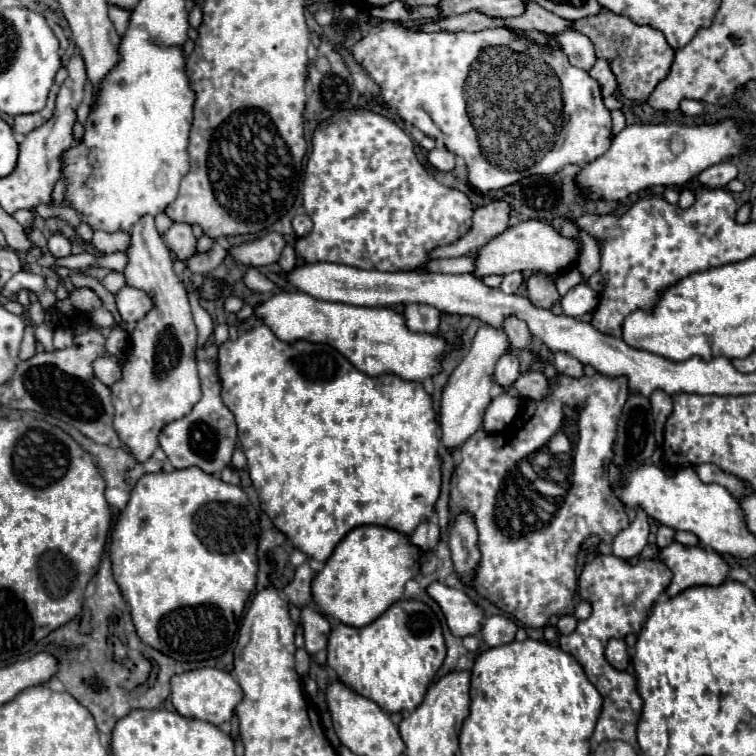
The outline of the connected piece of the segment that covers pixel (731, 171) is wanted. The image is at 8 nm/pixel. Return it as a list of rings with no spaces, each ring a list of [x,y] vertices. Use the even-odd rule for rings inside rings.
[[[724,160],[720,164],[714,164],[710,168],[706,168],[698,180],[700,184],[708,186],[708,188],[724,188],[730,180],[734,180],[738,176],[738,168],[732,160]]]

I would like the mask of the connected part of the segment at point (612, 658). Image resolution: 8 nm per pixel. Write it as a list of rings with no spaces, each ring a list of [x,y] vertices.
[[[612,638],[606,646],[606,658],[608,662],[616,668],[616,670],[626,670],[628,668],[628,652],[626,652],[626,642],[624,640],[616,640]]]

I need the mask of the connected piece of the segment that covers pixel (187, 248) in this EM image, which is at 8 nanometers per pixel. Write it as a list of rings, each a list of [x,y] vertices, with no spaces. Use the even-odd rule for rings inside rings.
[[[174,222],[168,232],[164,234],[166,246],[176,252],[178,260],[186,260],[196,252],[196,238],[192,234],[190,224],[182,224],[182,222]]]

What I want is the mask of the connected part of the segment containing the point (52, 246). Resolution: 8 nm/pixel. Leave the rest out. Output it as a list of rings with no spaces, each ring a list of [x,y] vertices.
[[[50,236],[50,240],[48,240],[48,250],[50,250],[56,258],[66,258],[66,256],[70,256],[72,244],[70,244],[70,240],[66,240],[64,236]]]

